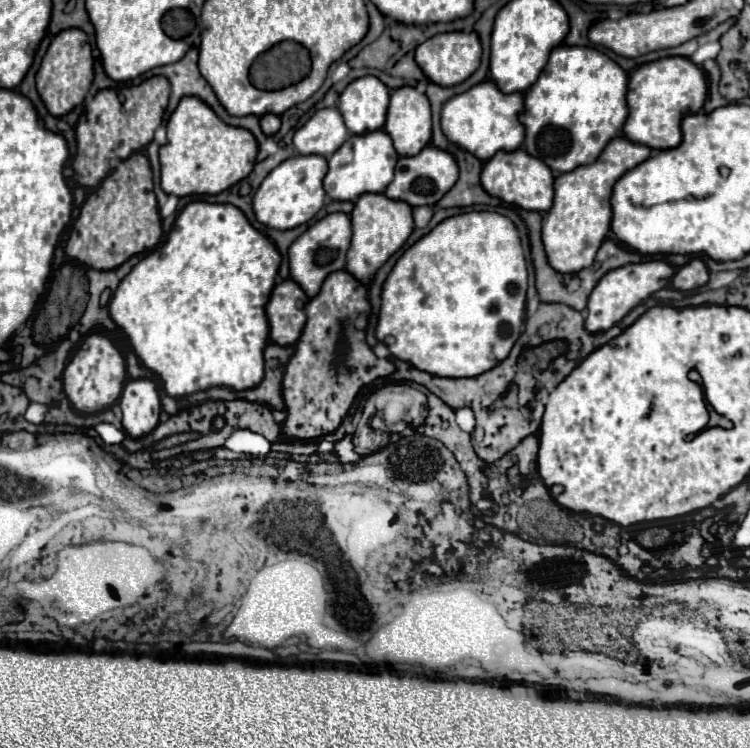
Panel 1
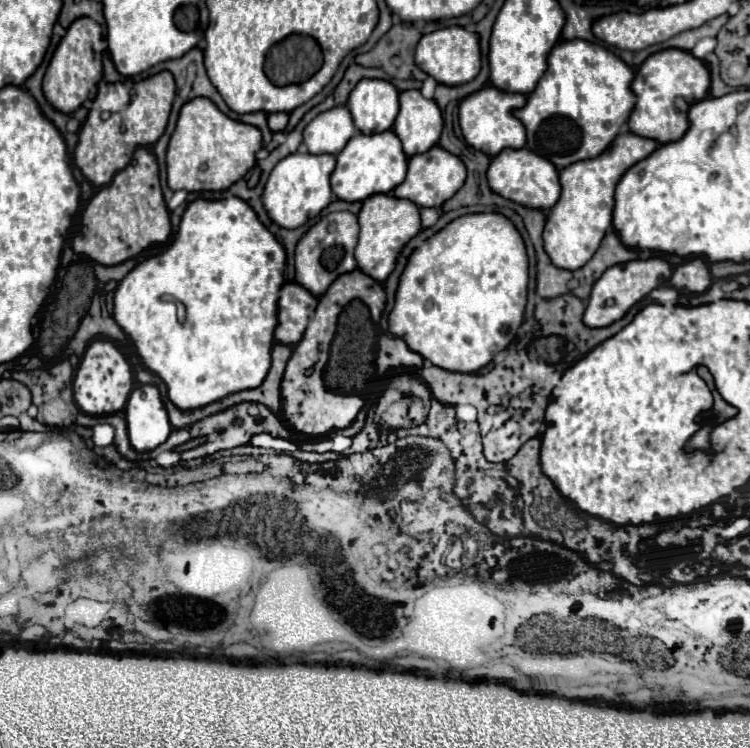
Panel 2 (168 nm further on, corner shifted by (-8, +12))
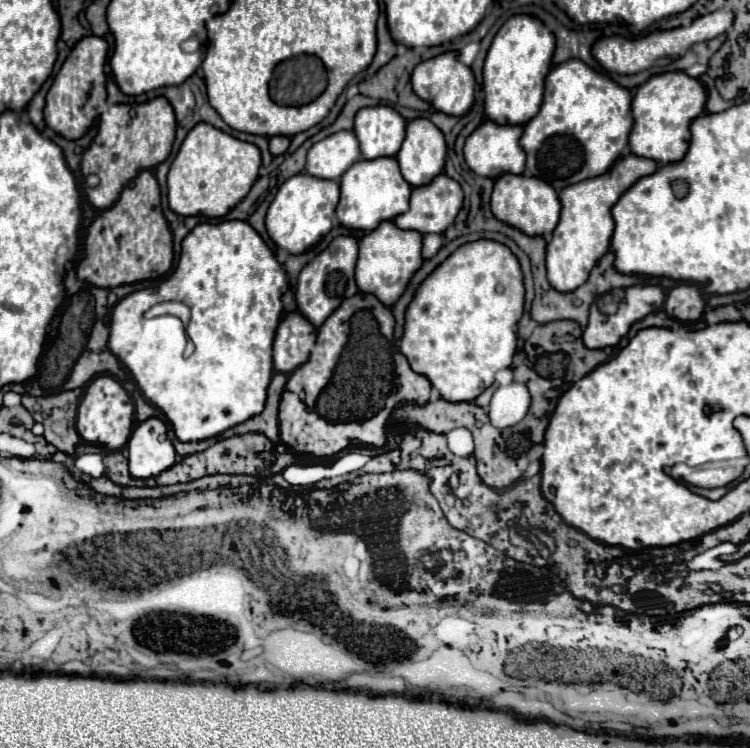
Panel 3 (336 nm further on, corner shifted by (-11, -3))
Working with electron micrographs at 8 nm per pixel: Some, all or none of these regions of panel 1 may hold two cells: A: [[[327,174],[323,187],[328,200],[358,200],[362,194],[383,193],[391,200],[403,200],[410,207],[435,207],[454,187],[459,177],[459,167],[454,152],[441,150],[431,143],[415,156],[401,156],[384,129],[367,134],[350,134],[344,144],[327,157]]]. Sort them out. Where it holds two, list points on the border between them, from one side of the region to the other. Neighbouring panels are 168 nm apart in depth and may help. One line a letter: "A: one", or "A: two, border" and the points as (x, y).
A: two, border (398, 156), (392, 178), (386, 185), (383, 193)

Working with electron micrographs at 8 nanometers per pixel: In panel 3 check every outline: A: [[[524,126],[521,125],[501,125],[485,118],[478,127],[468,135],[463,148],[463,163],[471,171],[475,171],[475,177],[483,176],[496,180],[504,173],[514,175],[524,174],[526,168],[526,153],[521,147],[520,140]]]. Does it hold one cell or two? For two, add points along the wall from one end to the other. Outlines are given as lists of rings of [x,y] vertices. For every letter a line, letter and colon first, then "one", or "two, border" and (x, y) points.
A: one

